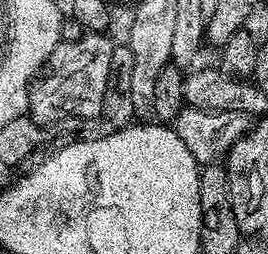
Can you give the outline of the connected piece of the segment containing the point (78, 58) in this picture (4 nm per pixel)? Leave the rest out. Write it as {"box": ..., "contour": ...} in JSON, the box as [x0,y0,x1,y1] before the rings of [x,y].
{"box":[28,33,116,125],"contour":[[[85,33],[79,40],[59,43],[46,62],[45,74],[37,80],[36,89],[30,92],[28,114],[31,119],[43,125],[55,125],[65,119],[97,120],[101,116],[104,85],[108,85],[108,64],[116,45],[110,37],[106,33]]]}

